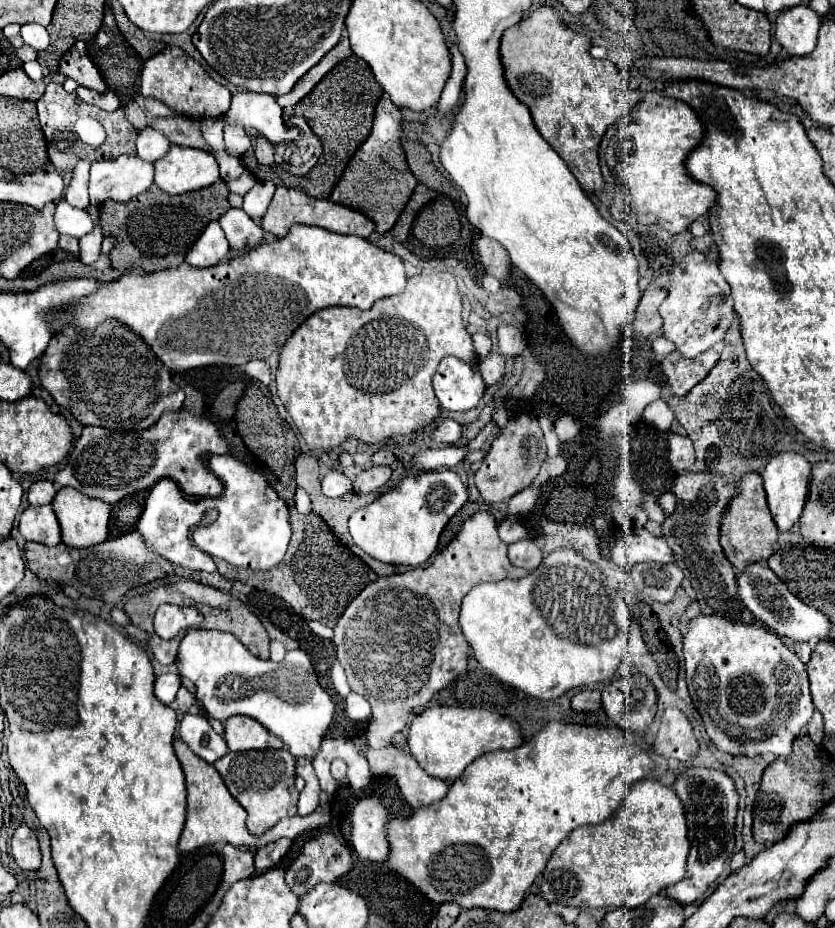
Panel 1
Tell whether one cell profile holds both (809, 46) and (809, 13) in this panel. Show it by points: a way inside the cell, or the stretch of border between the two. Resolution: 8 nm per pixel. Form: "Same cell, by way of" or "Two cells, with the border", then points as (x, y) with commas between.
Same cell, by way of (808, 30)

